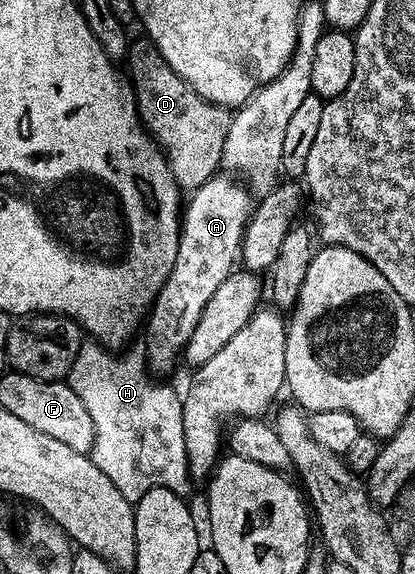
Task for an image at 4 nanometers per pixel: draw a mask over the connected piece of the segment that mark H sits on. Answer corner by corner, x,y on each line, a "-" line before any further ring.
96,341
82,342
65,381
79,401
83,401
91,417
91,425
95,425
95,441
91,452
93,463
99,465
103,473
107,473
111,485
115,485
115,489
119,489
125,499
136,504
148,490
156,487
187,492
191,476
187,465
187,445
183,437
182,396
178,392
176,395
165,384
168,382
154,378
145,362
144,350
140,346
132,347
118,353
102,347

